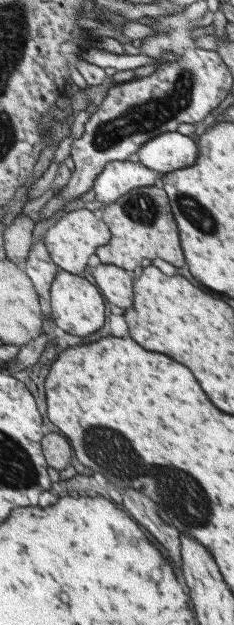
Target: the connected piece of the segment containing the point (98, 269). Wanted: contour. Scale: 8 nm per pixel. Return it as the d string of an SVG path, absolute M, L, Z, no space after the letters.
M100 263L91 270L91 274L107 302L130 310L134 304L134 278L128 270L114 264Z

